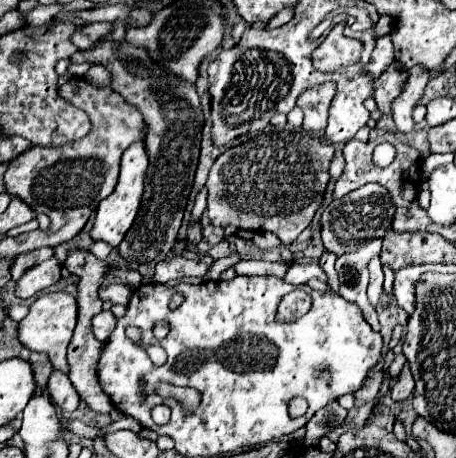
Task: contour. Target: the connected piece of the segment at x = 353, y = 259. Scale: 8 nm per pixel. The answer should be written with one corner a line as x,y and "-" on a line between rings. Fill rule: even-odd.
383,237
373,239
359,251
341,255
335,265
341,281
341,297
347,299
349,303
355,303
361,309
363,319
371,325
373,331
379,331
379,319
373,305
367,299
367,281
369,281
367,266
375,255
380,254
382,241

